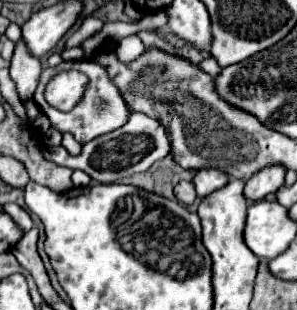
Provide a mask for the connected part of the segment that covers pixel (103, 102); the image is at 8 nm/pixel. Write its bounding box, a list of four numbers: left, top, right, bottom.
[34,59,130,143]

